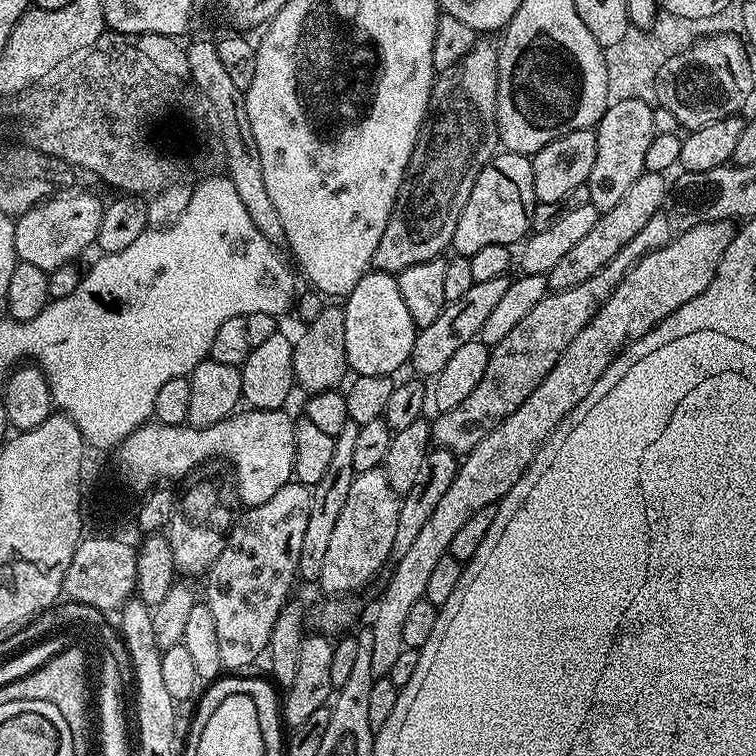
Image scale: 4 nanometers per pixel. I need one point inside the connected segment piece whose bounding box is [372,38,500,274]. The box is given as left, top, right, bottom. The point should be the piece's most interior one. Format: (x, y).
(459, 135)

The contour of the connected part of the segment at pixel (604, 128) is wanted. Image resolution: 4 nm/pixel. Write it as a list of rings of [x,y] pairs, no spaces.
[[[626,98],[612,100],[604,117],[596,125],[598,155],[594,157],[594,170],[590,170],[588,179],[588,203],[593,204],[600,213],[610,210],[610,206],[624,197],[626,190],[638,182],[644,172],[646,150],[654,135],[652,127],[653,105],[646,100]]]

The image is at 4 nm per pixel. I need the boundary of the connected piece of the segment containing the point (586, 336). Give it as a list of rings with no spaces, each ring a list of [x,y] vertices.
[[[730,220],[695,224],[693,228],[686,230],[666,246],[646,254],[624,275],[620,285],[606,298],[602,310],[598,310],[594,314],[592,321],[579,332],[578,338],[574,338],[574,342],[570,342],[570,346],[566,346],[566,350],[562,350],[558,362],[554,362],[554,366],[548,371],[546,378],[542,378],[542,382],[538,382],[534,394],[530,394],[530,398],[526,398],[526,402],[522,402],[522,406],[518,406],[518,410],[514,410],[514,414],[510,414],[510,418],[506,418],[498,426],[494,426],[494,430],[490,430],[490,434],[486,434],[486,438],[482,438],[482,442],[478,442],[478,446],[474,446],[474,450],[470,450],[459,461],[454,474],[454,482],[450,482],[446,494],[442,494],[442,502],[438,502],[438,506],[434,506],[434,514],[430,514],[430,518],[426,518],[426,526],[422,526],[418,538],[414,538],[410,550],[406,550],[406,554],[402,554],[395,561],[397,564],[392,568],[392,577],[389,578],[388,585],[385,586],[384,593],[381,594],[380,601],[376,604],[376,613],[373,614],[372,621],[370,621],[370,627],[374,634],[374,650],[370,654],[370,670],[373,677],[387,677],[390,666],[394,666],[398,654],[402,654],[404,649],[402,629],[406,623],[407,615],[410,614],[410,606],[414,606],[414,602],[424,599],[426,582],[430,579],[430,570],[434,570],[438,558],[448,555],[450,538],[454,538],[454,534],[458,534],[458,529],[465,524],[466,518],[470,518],[470,514],[474,514],[474,510],[478,510],[482,506],[497,505],[503,500],[505,494],[522,478],[522,474],[530,466],[535,452],[550,438],[551,432],[570,415],[574,406],[578,406],[578,402],[582,402],[582,398],[586,398],[586,394],[590,394],[594,382],[598,382],[598,378],[602,378],[605,370],[616,361],[617,356],[625,348],[629,348],[635,340],[642,339],[655,324],[662,323],[666,317],[674,314],[674,310],[678,310],[678,306],[686,306],[686,302],[690,302],[690,298],[698,298],[698,294],[702,294],[702,290],[706,290],[710,286],[710,282],[720,265],[722,254],[726,254],[726,246],[730,246],[733,235],[734,224]]]

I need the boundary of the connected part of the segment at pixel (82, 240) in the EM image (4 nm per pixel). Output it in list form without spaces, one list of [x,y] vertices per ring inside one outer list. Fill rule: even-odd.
[[[76,190],[71,194],[60,194],[55,198],[49,198],[43,203],[35,205],[26,213],[22,213],[16,220],[14,230],[14,246],[16,258],[19,263],[38,266],[43,272],[53,272],[63,264],[79,261],[79,256],[89,247],[96,243],[98,226],[102,226],[102,214],[104,213],[105,201],[96,197],[97,193],[92,190]]]

